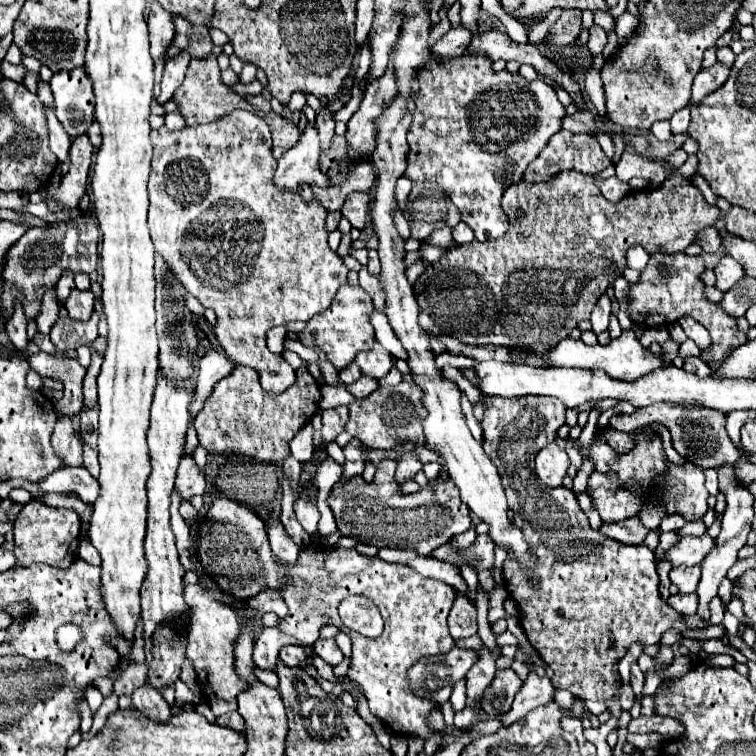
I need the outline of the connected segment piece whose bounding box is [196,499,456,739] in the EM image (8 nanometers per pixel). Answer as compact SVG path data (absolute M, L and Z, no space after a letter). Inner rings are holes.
M214 499L210 509L206 511L204 519L200 521L200 529L198 529L198 539L196 539L196 555L198 561L204 569L204 573L216 583L216 587L224 593L228 593L232 597L232 603L242 603L248 601L252 597L256 597L260 591L266 589L276 589L282 593L282 599L288 605L288 615L286 619L280 623L280 627L296 637L300 643L304 645L312 645L318 635L320 629L324 625L336 625L340 631L344 631L350 641L352 641L352 661L350 661L350 669L348 669L348 677L356 683L360 683L360 687L366 691L366 699L368 699L368 707L370 711L384 721L386 727L390 727L396 733L404 733L404 735L418 735L422 739L430 739L434 735L432 729L428 729L426 725L426 717L428 713L434 709L434 705L426 699L414 697L410 693L408 687L408 669L426 655L442 655L446 651L450 651L454 647L454 639L448 633L448 613L452 609L452 603L456 599L456 591L436 579L428 579L422 577L418 571L414 571L412 567L406 565L392 565L386 563L378 557L366 557L360 555L356 549L346 549L346 547L322 547L322 549L314 549L306 547L300 551L298 561L290 567L280 567L278 559L274 559L272 551L270 551L270 543L268 543L268 535L266 535L266 527L264 521L258 519L258 515L244 507L242 503L236 503L232 499ZM350 595L364 595L368 597L378 611L384 617L384 633L376 639L368 639L364 635L358 635L354 631L350 631L338 615L338 603Z

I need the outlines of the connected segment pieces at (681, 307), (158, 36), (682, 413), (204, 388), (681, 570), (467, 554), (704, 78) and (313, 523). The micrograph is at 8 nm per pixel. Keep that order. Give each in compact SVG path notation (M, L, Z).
M686 253L652 255L648 267L642 271L640 283L632 285L630 289L630 319L642 325L644 329L650 329L650 327L670 325L686 315L694 317L710 331L712 337L712 347L708 351L702 351L702 361L708 363L722 359L732 347L746 343L746 335L736 327L736 319L726 315L720 305L708 303L704 299L704 283L700 281L702 271L704 271L704 259L700 255L696 257Z
M154 1L150 3L148 29L150 29L150 45L152 45L150 53L154 59L162 57L174 39L174 23L172 23L172 15Z
M654 403L648 405L644 409L634 411L632 415L616 415L610 419L610 425L618 431L630 433L634 429L642 429L646 425L652 423L660 423L664 427L668 427L668 431L672 433L672 445L674 449L686 457L690 463L702 467L702 469L718 469L726 463L734 463L740 459L738 449L734 447L734 443L730 441L730 437L726 435L726 415L720 415L714 409L702 409L702 407L680 407L680 405L668 405L668 403Z
M208 351L198 363L198 371L196 371L196 395L194 395L194 403L190 405L190 415L198 415L198 411L202 411L210 389L214 389L214 383L218 383L218 379L226 377L234 363L220 351Z
M680 565L670 571L670 581L682 591L682 593L694 593L700 581L700 567L688 567Z
M478 535L476 541L466 549L454 549L450 547L450 543L446 543L432 555L440 561L452 563L454 567L462 567L464 563L468 563L476 571L494 567L494 543L490 543L490 535Z
M716 63L712 65L710 69L702 69L696 77L694 77L694 85L692 85L692 99L690 103L692 105L698 105L702 103L702 99L710 93L714 93L716 89L720 89L726 79L730 75L730 67L722 65L722 63Z
M298 499L294 503L294 517L300 521L300 525L304 527L304 531L312 535L316 531L316 527L318 527L320 513L318 513L318 509L312 503L308 503L304 499Z

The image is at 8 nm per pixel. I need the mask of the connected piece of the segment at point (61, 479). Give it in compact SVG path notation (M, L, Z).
M62 467L42 479L38 485L44 493L74 493L88 505L98 499L98 481L86 473L84 467Z

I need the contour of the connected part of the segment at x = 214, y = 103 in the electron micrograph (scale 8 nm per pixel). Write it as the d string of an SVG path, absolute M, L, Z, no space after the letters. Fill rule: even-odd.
M210 55L208 59L192 59L186 79L180 85L180 89L174 93L174 101L178 101L178 111L186 119L186 125L200 125L208 121L216 121L222 115L228 115L234 109L244 109L244 111L256 111L252 105L244 101L244 97L232 93L222 81L220 81L220 69L216 63L216 57Z

